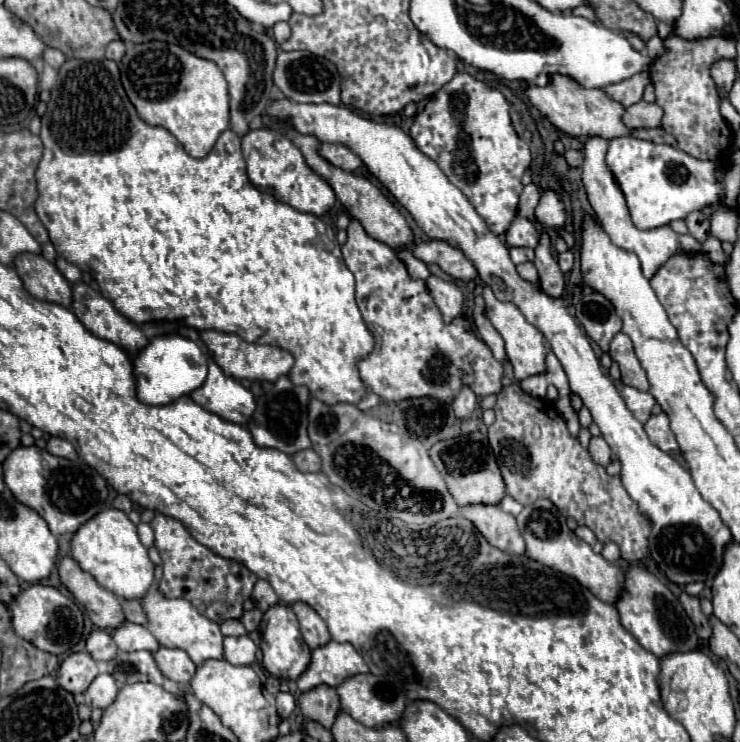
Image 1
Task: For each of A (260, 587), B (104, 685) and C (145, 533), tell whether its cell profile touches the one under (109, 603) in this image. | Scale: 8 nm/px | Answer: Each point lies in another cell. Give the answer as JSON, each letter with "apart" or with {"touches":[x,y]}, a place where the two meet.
{"A":"apart","B":"apart","C":"apart"}

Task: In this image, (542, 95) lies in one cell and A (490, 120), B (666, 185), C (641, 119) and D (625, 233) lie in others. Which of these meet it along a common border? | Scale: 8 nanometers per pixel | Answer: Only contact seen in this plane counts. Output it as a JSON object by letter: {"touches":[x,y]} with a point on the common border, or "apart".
{"A":"apart","B":{"touches":[619,136]},"C":{"touches":[623,122]},"D":{"touches":[597,137]}}

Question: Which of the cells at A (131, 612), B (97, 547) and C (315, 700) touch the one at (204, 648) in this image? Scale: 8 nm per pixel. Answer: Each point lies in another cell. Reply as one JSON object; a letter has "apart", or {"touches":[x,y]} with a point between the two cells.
{"A":{"touches":[144,612]},"B":{"touches":[151,584]},"C":"apart"}

